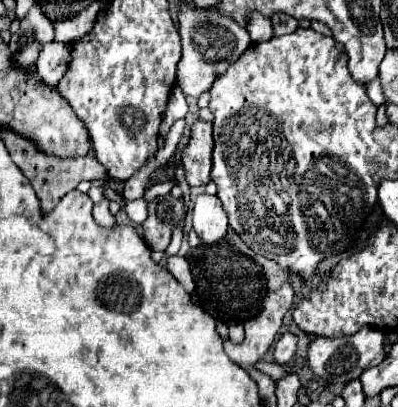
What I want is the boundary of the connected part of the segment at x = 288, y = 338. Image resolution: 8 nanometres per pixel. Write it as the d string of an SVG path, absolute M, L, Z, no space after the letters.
M284 333L274 347L274 363L286 365L296 353L296 337L292 333Z

